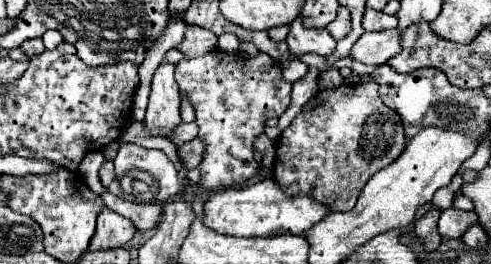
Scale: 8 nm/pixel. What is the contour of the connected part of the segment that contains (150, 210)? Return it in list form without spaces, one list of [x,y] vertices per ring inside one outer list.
[[[105,191],[101,195],[101,199],[115,213],[131,219],[139,231],[147,231],[147,229],[151,229],[151,227],[155,227],[159,223],[159,215],[161,215],[161,207],[159,205],[151,205],[151,203],[149,205],[147,203],[145,205],[137,205],[133,201],[127,201],[127,199],[121,199],[121,197],[113,195],[111,191]]]

